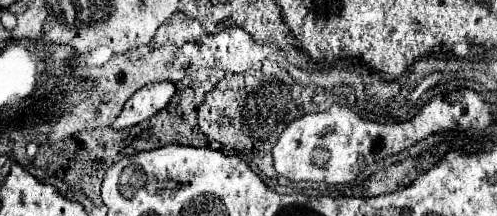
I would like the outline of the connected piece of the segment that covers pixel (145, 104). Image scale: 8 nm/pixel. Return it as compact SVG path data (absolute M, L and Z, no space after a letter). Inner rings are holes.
M156 82L140 88L134 92L128 102L124 104L122 112L114 120L112 128L128 128L136 126L148 118L152 118L156 112L160 112L170 98L174 96L174 84L172 82Z

